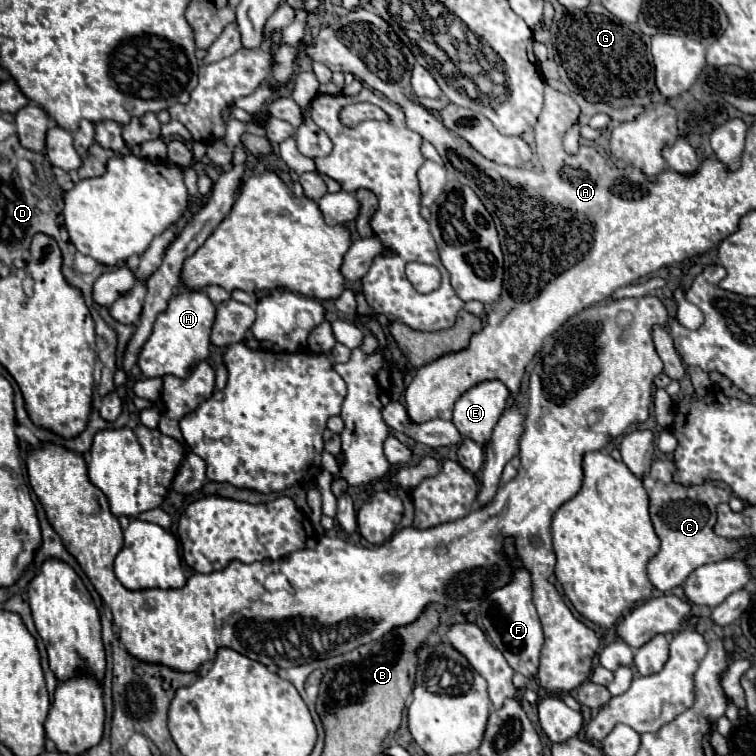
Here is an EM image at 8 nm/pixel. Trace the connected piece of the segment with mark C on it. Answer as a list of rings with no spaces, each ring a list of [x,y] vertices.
[[[655,460],[651,466],[651,472],[643,478],[643,486],[649,494],[651,522],[653,522],[655,534],[661,540],[661,550],[647,564],[649,580],[659,592],[669,592],[677,586],[683,586],[687,576],[695,568],[731,558],[733,554],[739,552],[739,548],[745,550],[753,544],[753,538],[741,538],[741,544],[739,544],[739,540],[723,538],[713,532],[713,526],[717,524],[717,506],[721,504],[721,500],[729,500],[729,494],[725,488],[711,482],[685,488],[673,482],[673,472],[675,472],[673,462]]]

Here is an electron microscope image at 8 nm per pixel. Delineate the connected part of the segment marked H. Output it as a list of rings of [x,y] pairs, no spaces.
[[[189,290],[175,294],[169,300],[167,310],[157,316],[151,336],[147,338],[147,342],[139,352],[137,366],[147,378],[165,374],[187,378],[191,370],[209,356],[209,334],[213,320],[215,320],[215,306],[203,290]]]

